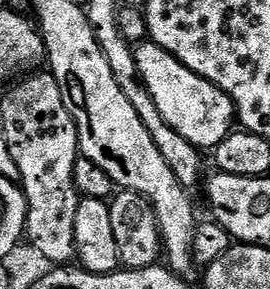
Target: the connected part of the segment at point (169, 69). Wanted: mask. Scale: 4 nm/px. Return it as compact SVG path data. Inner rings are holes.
M151 40L142 41L135 53L143 84L151 100L155 100L155 108L159 108L163 120L167 120L167 124L171 124L171 128L175 128L175 132L179 132L183 140L187 140L198 150L208 152L216 148L235 126L235 111L231 99L215 84L191 72L191 68L187 68L179 59L171 56L171 52L159 48L159 44Z

